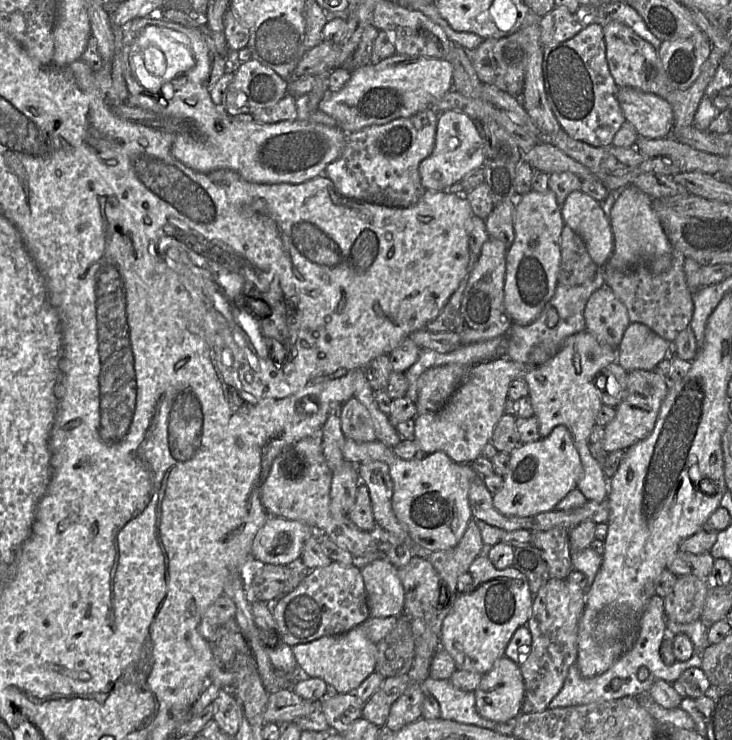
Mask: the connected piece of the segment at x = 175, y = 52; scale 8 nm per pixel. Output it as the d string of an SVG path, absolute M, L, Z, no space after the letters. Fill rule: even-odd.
M148 25L138 33L129 60L140 85L155 93L171 93L175 90L174 79L190 71L197 63L190 39L177 30L156 25Z

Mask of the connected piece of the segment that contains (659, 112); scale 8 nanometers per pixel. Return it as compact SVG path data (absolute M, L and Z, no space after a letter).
M619 87L617 99L625 120L631 123L641 138L666 138L675 124L671 104L653 93L631 87Z

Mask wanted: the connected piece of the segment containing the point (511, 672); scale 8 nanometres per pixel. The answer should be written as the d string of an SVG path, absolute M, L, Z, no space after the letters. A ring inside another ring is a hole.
M503 656L483 675L475 690L478 713L496 723L518 718L522 713L525 683L520 663Z

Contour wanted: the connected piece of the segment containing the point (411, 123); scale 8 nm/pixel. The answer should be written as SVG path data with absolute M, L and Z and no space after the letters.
M427 108L407 118L346 133L340 157L327 165L323 175L349 199L396 208L415 205L426 192L418 167L433 152L438 116L434 109Z

